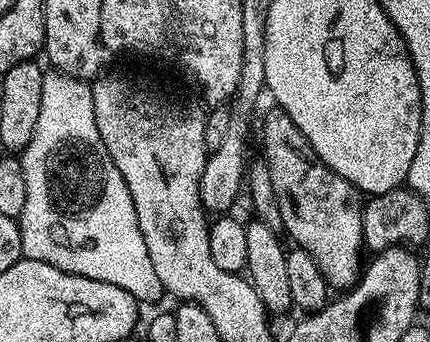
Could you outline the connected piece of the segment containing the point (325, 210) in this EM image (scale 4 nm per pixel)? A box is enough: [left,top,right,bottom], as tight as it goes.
[262,107,364,291]

